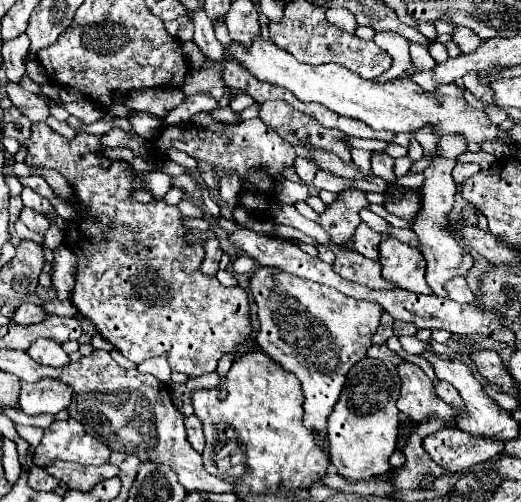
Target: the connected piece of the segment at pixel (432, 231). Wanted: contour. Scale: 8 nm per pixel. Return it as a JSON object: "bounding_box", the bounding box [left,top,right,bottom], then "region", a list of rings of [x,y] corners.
{"bounding_box":[411,157,473,297],"region":[[[433,157],[431,167],[425,169],[425,183],[421,187],[421,211],[417,219],[413,221],[411,229],[417,235],[419,241],[419,251],[427,261],[427,283],[433,289],[435,295],[447,297],[447,291],[443,289],[443,283],[457,275],[465,275],[473,267],[471,255],[457,243],[451,225],[449,225],[449,211],[453,207],[455,199],[455,181],[451,177],[451,171],[455,167],[455,159],[443,159],[443,157]]]}

